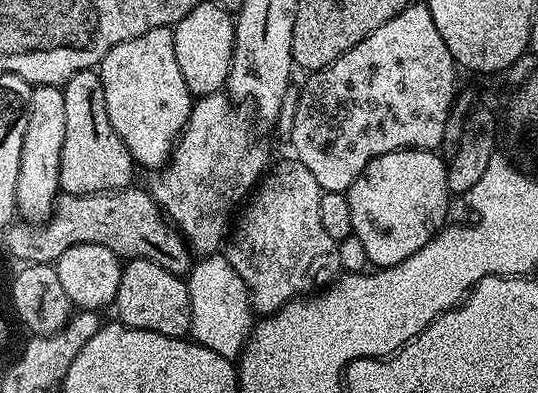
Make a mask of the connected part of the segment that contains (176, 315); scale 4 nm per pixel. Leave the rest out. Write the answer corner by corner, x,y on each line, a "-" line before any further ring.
131,259
124,264
114,304
122,324
166,337
186,338
191,332
190,305
188,282
180,274
165,271
165,267
149,259

